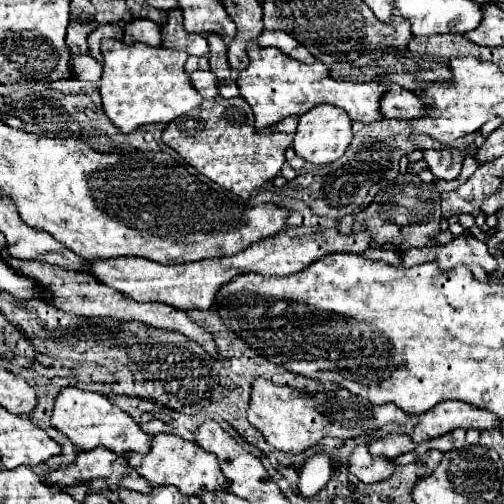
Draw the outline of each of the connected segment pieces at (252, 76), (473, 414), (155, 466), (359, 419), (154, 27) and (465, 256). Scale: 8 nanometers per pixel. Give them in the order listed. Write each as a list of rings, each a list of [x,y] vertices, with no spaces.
[[[256,42],[248,44],[250,64],[238,74],[238,88],[242,98],[252,106],[256,128],[264,130],[286,116],[302,116],[312,106],[318,104],[334,104],[348,112],[352,120],[372,122],[380,120],[378,100],[386,92],[386,86],[380,82],[354,82],[354,80],[334,80],[328,74],[328,66],[316,62],[314,66],[300,64],[294,58],[288,58],[284,52],[276,48],[260,48]]]
[[[440,402],[432,410],[424,412],[420,416],[420,422],[416,424],[412,432],[414,442],[424,442],[442,434],[448,434],[456,428],[476,428],[476,430],[494,430],[500,428],[500,420],[496,414],[488,410],[480,410],[474,406],[468,406],[466,402]]]
[[[156,434],[152,436],[152,446],[148,454],[126,454],[128,464],[136,468],[140,476],[144,476],[152,486],[160,484],[172,484],[182,494],[198,494],[198,490],[204,486],[208,490],[220,490],[228,486],[228,480],[224,478],[218,458],[204,448],[200,448],[196,442],[188,442],[174,434]]]
[[[258,378],[252,384],[252,398],[248,408],[248,422],[262,432],[270,446],[288,454],[306,452],[310,446],[314,446],[326,436],[340,440],[358,438],[362,434],[370,436],[386,424],[404,424],[408,420],[410,416],[392,404],[374,406],[368,400],[362,400],[360,396],[342,392],[340,388],[320,392],[318,396],[306,396],[288,386],[276,386],[266,378]]]
[[[134,18],[124,24],[124,42],[144,42],[148,46],[160,46],[160,24]]]
[[[470,234],[458,236],[456,240],[442,246],[420,248],[420,250],[412,248],[402,254],[402,262],[406,268],[426,264],[426,262],[436,262],[444,270],[450,270],[452,266],[458,266],[458,264],[464,264],[464,266],[478,264],[486,270],[488,276],[492,276],[498,270],[498,262],[488,252],[488,246]]]

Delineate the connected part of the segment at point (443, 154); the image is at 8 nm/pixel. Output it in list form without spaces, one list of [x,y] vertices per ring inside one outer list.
[[[442,148],[442,150],[424,150],[424,160],[428,162],[430,172],[438,180],[454,180],[458,178],[462,170],[462,158],[464,154],[454,148]]]

